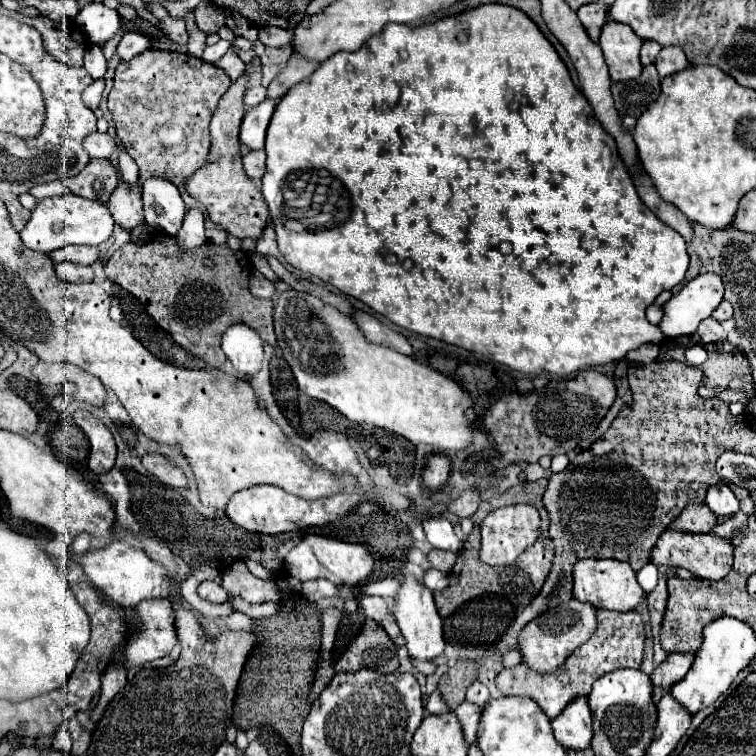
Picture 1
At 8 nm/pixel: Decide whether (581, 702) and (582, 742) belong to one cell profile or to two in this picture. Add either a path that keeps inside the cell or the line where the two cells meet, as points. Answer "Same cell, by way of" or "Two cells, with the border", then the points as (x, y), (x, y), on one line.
Same cell, by way of (578, 729)

